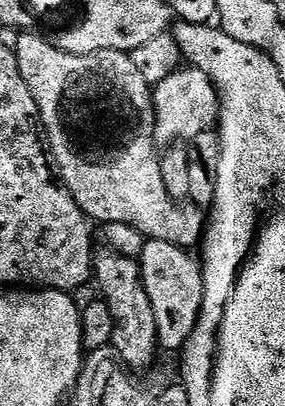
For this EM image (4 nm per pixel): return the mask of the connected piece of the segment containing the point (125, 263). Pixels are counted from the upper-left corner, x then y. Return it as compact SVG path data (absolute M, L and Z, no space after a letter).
M113 249L99 250L92 268L92 279L100 290L100 298L108 305L108 313L112 313L112 341L110 346L118 354L119 359L131 372L142 373L154 363L154 358L160 355L158 334L156 333L156 316L152 313L152 301L148 301L148 293L142 284L142 268L135 260L130 259Z

